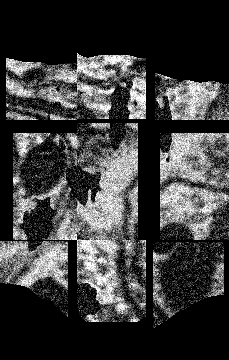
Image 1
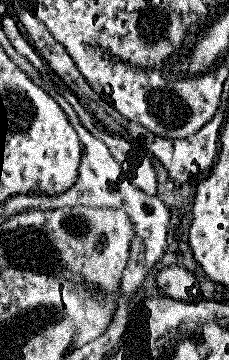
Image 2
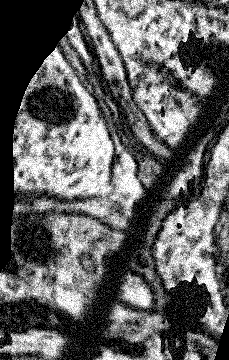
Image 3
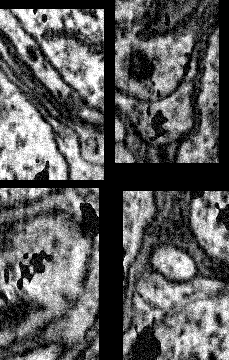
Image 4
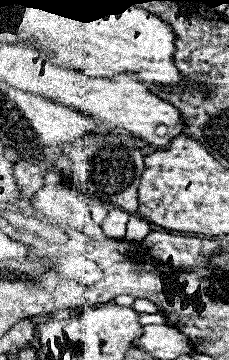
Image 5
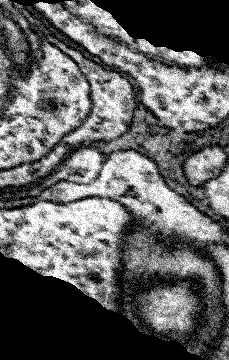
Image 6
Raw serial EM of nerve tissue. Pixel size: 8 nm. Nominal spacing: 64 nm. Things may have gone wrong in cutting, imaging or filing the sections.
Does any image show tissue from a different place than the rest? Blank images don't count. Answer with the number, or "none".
5

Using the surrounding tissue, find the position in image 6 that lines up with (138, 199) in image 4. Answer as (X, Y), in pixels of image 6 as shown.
(137, 166)

